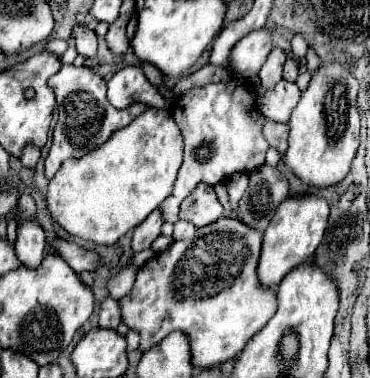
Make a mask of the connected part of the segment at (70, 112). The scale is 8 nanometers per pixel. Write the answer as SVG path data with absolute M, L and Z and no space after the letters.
M63 64L61 70L49 80L49 86L55 92L57 98L57 108L59 108L59 120L53 132L53 146L45 158L45 176L51 180L63 160L67 158L81 158L87 152L99 148L103 142L109 140L109 136L125 128L131 120L135 120L141 112L145 112L145 104L131 104L129 108L117 110L109 104L105 98L105 80L93 72L89 66L73 66L73 64Z

